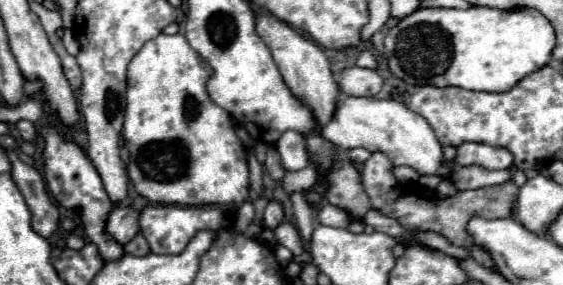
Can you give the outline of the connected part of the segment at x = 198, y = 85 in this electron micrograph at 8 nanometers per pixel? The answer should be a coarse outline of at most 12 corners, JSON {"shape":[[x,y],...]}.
{"shape":[[185,35],[127,67],[127,173],[151,203],[243,199],[247,151]]}

